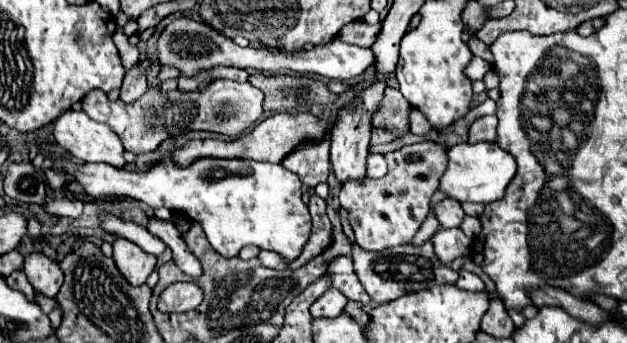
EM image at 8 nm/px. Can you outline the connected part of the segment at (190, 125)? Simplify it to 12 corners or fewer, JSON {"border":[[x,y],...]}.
{"border":[[216,79],[200,91],[146,91],[126,105],[94,89],[82,111],[126,151],[180,131],[246,133],[264,95]]}

